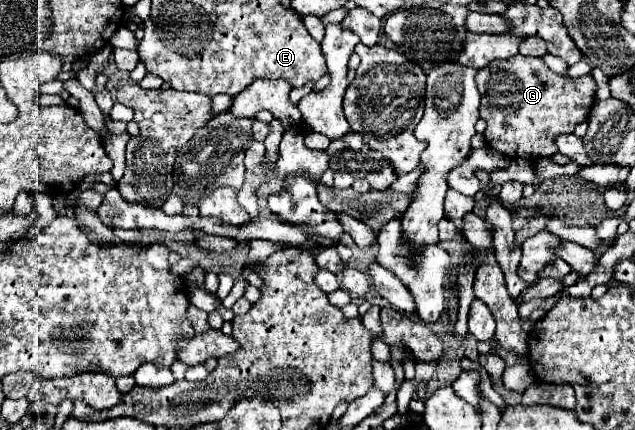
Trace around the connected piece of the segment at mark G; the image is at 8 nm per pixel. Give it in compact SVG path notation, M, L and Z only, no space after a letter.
M515 54L507 60L493 60L487 68L481 68L477 72L477 88L481 94L481 108L479 108L481 118L487 122L487 130L485 130L487 146L495 148L497 152L509 158L527 158L527 160L553 156L557 152L555 136L573 132L573 128L587 118L595 94L595 82L591 76L581 76L577 80L571 80L551 72L539 58L521 56L521 54Z

